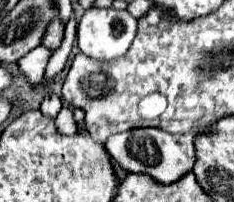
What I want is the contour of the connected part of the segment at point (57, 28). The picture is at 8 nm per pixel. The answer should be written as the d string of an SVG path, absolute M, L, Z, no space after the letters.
M55 16L51 20L51 24L47 26L47 32L45 32L45 38L41 44L51 48L51 50L57 50L61 46L61 40L63 40L63 24L61 24L59 16Z

